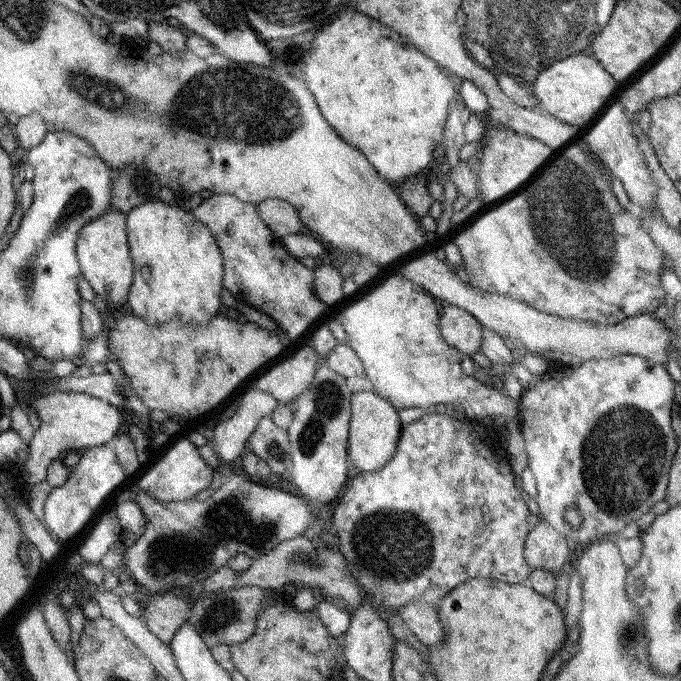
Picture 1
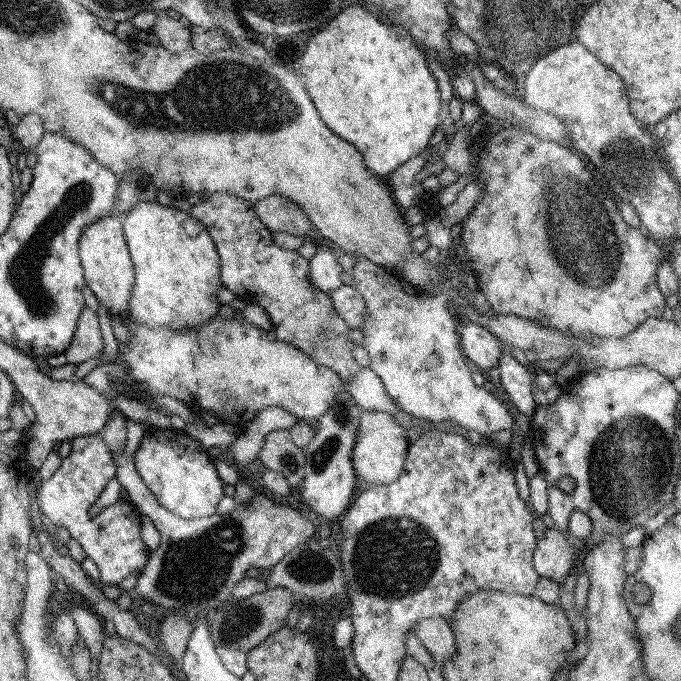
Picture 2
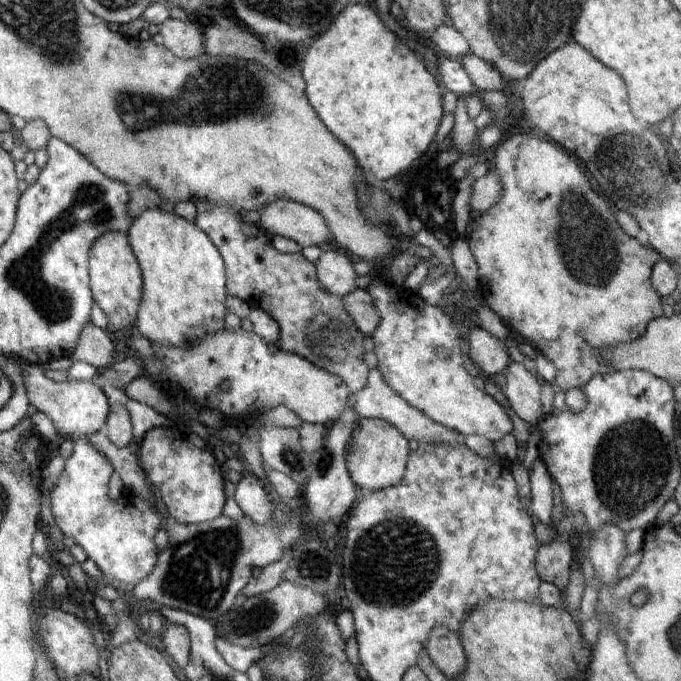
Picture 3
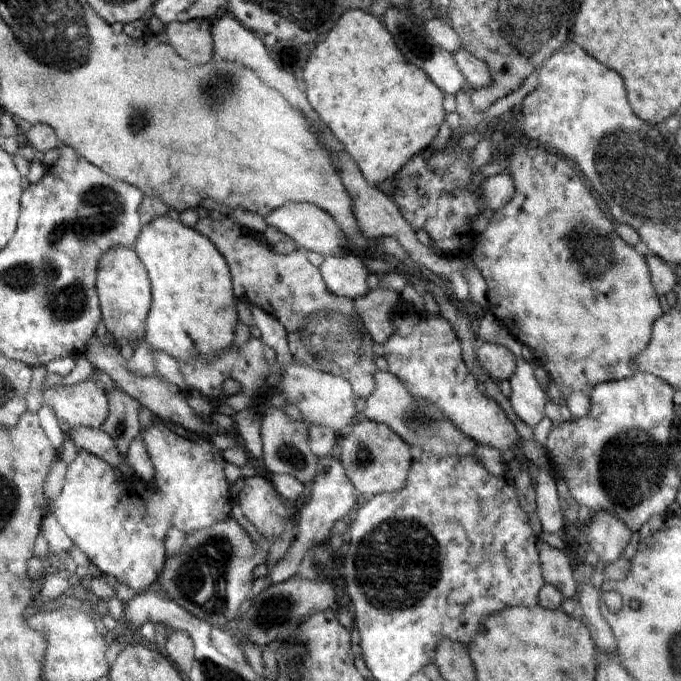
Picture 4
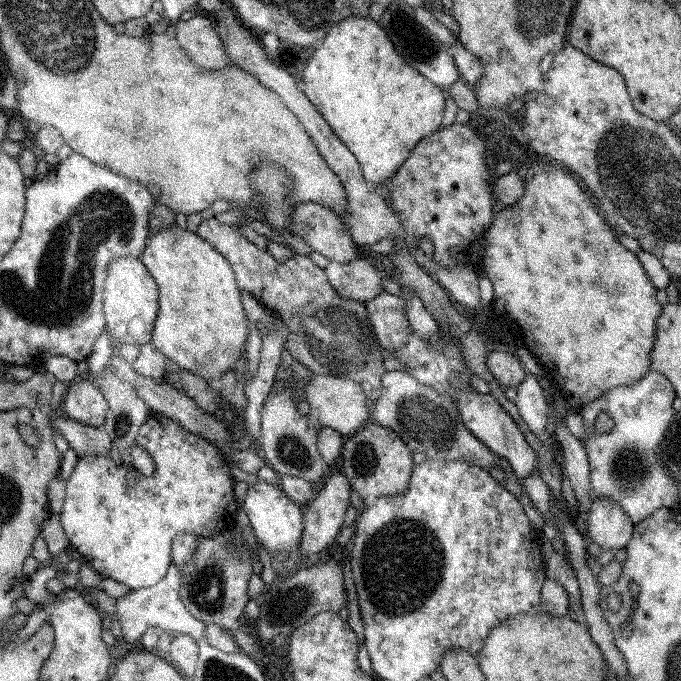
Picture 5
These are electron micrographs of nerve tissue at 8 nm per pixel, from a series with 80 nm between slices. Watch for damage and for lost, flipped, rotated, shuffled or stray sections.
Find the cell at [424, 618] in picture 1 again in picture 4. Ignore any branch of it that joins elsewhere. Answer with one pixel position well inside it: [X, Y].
[454, 661]

